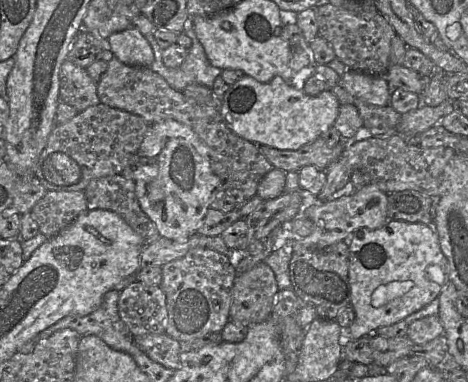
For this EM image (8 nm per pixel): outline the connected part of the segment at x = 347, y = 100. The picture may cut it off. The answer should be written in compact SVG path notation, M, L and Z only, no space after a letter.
M341 85L330 88L340 105L353 105L357 108L363 121L363 127L369 130L374 137L390 137L397 134L397 126L401 114L391 106L375 106L352 96Z

